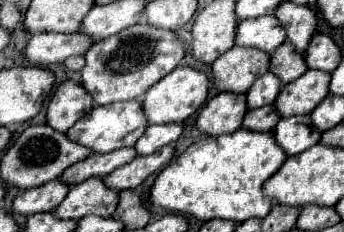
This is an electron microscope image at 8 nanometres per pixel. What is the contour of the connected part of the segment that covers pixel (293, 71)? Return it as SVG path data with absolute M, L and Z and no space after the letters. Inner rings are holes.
M284 42L280 48L276 48L272 52L270 72L276 72L276 76L280 76L280 80L284 80L284 84L288 84L290 80L300 78L308 70L304 56L306 54L296 52L290 42Z

